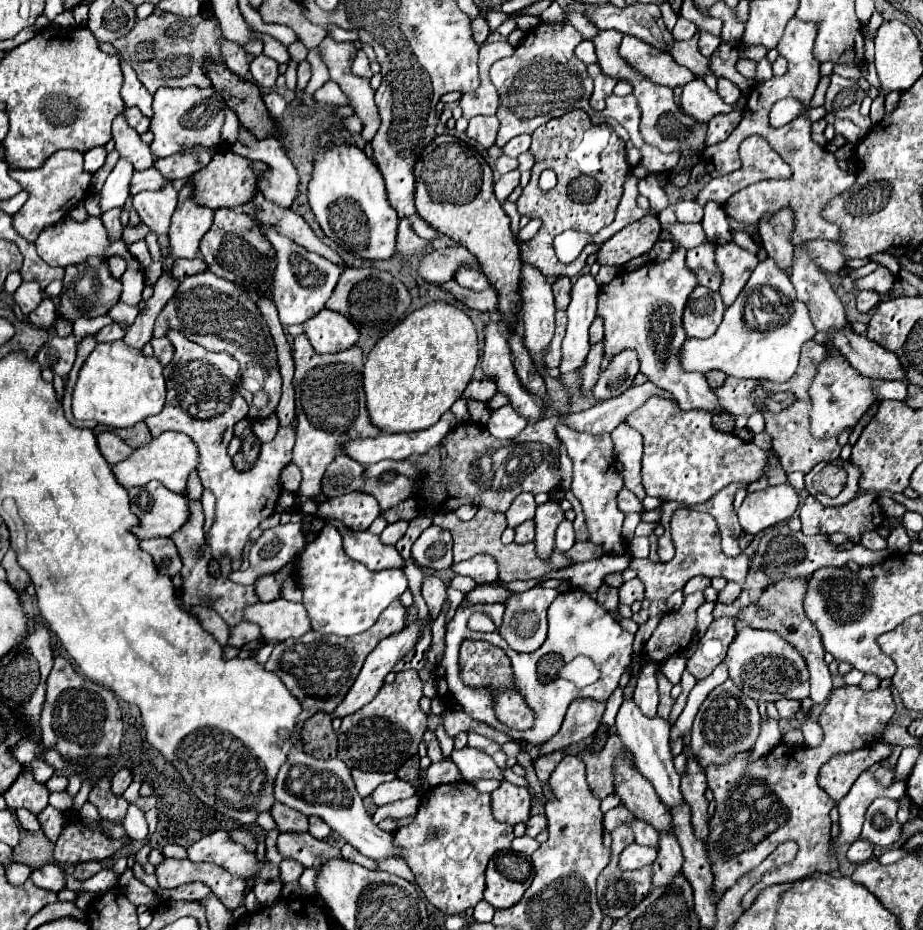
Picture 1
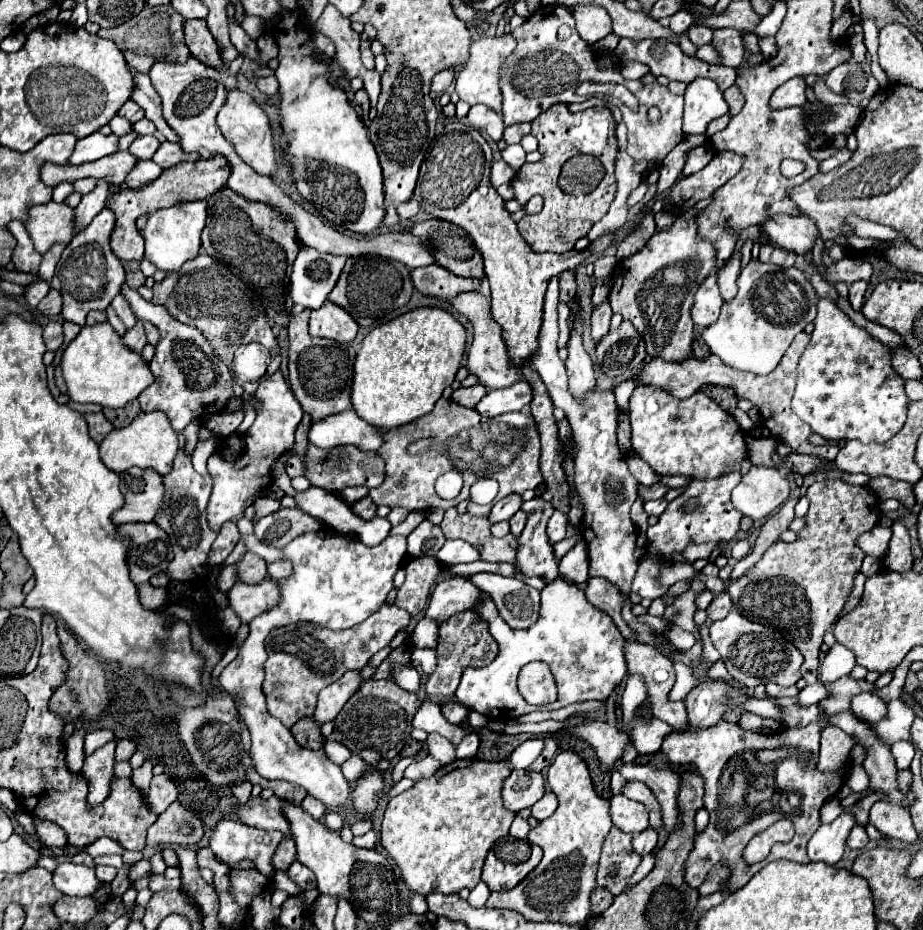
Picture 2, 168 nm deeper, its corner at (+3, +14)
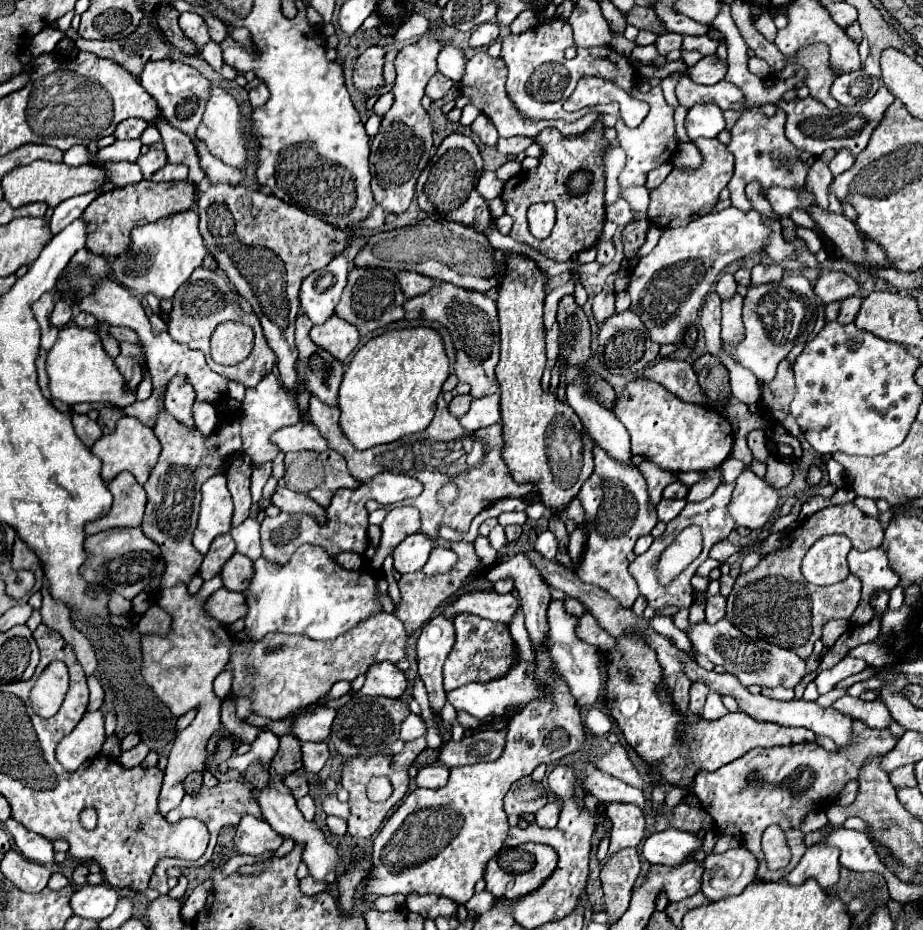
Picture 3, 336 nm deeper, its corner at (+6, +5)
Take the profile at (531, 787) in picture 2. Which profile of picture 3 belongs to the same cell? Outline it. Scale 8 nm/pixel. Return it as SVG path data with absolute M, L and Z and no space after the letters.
M530 775L516 781L504 797L504 811L506 815L522 815L522 813L536 813L548 803L546 787L536 783Z

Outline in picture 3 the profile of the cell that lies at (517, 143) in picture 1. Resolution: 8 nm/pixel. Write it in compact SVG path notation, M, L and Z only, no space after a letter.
M508 137L508 139L498 139L496 143L496 149L502 153L502 155L508 155L508 157L514 157L522 151L526 151L528 145L532 145L534 141L530 137Z

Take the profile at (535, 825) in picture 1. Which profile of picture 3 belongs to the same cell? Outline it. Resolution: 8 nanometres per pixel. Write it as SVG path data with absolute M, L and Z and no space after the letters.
M546 803L536 813L536 825L538 827L554 827L558 823L558 813L560 813L560 807L556 803Z

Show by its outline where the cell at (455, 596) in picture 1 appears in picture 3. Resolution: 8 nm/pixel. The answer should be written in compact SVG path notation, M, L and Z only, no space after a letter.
M518 609L514 613L514 617L508 623L508 629L510 629L510 635L516 641L516 645L520 645L520 651L524 653L524 657L532 657L532 649L530 649L532 643L530 643L528 631L524 627L524 611L522 609Z

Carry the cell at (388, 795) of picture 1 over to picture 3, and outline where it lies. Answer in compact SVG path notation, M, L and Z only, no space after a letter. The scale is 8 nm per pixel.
M426 765L426 767L420 767L418 769L418 775L414 777L414 783L416 787L430 787L430 789L438 789L438 787L444 787L446 781L448 781L448 773L450 769L444 767L444 765Z

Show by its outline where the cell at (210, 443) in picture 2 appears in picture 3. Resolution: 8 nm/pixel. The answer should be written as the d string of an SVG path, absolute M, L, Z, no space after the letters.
M196 403L194 405L194 421L196 421L196 427L200 429L200 433L204 437L208 437L216 425L216 409L214 405L208 405L208 403Z

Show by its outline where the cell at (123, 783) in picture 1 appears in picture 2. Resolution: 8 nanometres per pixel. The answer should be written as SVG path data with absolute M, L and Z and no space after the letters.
M119 740L117 750L115 750L115 760L129 760L135 752L135 742L131 740Z

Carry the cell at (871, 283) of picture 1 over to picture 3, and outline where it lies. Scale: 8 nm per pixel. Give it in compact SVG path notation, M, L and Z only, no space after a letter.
M822 269L818 275L818 281L814 285L814 293L822 299L822 303L832 303L832 301L842 301L858 291L858 283L842 273L842 271L828 271Z

